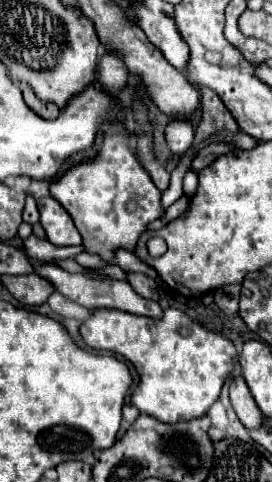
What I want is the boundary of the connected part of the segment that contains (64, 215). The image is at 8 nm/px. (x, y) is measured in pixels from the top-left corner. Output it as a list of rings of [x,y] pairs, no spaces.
[[[40,198],[38,200],[40,210],[40,224],[46,230],[46,236],[56,246],[80,246],[82,238],[76,230],[72,218],[68,212],[52,198]]]

